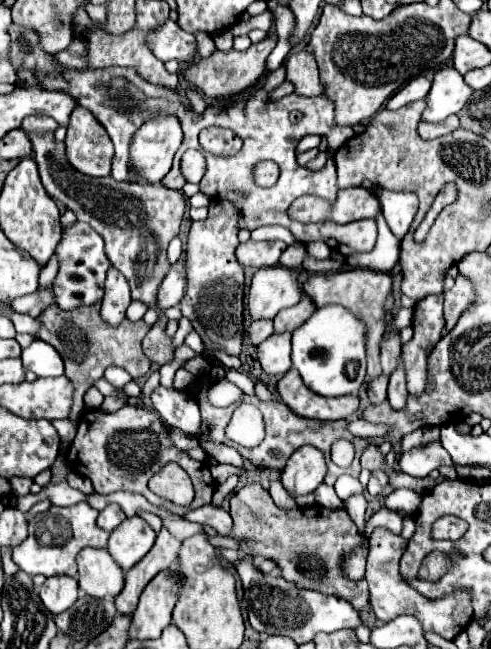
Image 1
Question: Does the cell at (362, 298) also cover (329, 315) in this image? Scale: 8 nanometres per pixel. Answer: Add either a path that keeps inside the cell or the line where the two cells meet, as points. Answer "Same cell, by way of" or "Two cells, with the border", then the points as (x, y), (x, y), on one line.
Two cells, with the border (317, 309), (329, 305), (344, 306), (361, 323), (364, 323), (367, 374), (365, 379), (363, 379), (361, 389)

